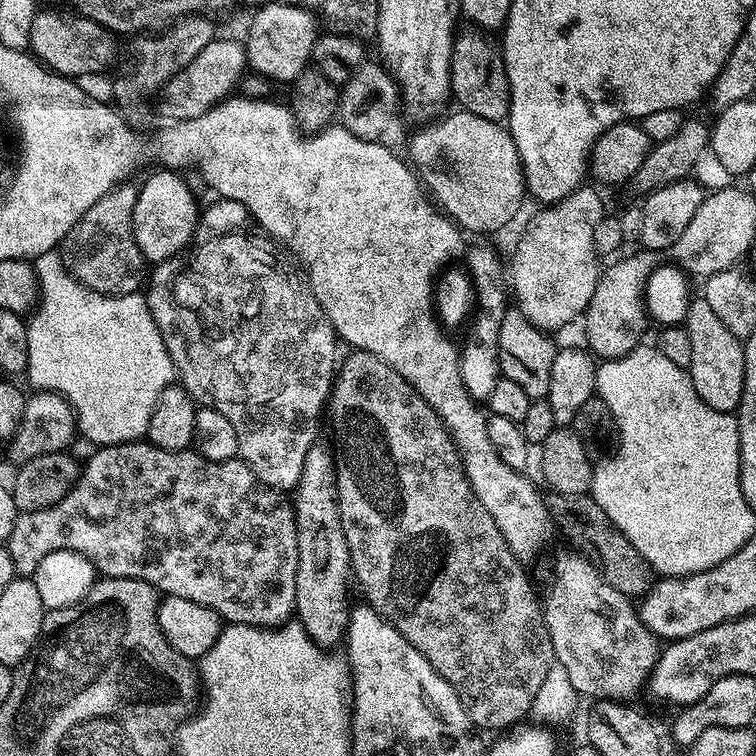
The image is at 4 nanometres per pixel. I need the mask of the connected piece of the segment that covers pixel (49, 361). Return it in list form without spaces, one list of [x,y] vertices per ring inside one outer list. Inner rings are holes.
[[[53,250],[42,254],[34,262],[36,269],[36,282],[38,285],[38,303],[35,305],[34,311],[31,313],[28,325],[28,370],[26,379],[33,385],[33,389],[42,392],[56,392],[59,396],[64,397],[68,404],[76,414],[76,426],[79,435],[85,436],[92,443],[92,446],[103,446],[105,444],[130,444],[140,442],[147,437],[148,427],[150,426],[150,414],[154,414],[154,406],[158,402],[158,398],[162,394],[162,390],[166,390],[177,379],[178,364],[175,359],[166,364],[166,353],[170,348],[152,348],[152,327],[158,323],[157,317],[152,316],[152,312],[148,309],[148,304],[143,300],[140,292],[131,292],[125,296],[103,296],[94,290],[90,290],[84,284],[69,276],[64,264],[60,261],[59,251]]]

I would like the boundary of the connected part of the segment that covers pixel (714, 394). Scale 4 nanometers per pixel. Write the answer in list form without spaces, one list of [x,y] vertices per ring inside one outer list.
[[[702,296],[689,301],[684,327],[690,334],[691,346],[691,362],[686,371],[698,396],[711,409],[731,413],[737,411],[745,384],[744,348],[741,339],[726,329],[718,314],[714,313]]]

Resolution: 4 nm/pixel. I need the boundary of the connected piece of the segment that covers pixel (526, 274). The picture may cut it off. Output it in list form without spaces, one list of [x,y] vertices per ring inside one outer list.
[[[581,186],[575,188],[564,200],[560,201],[559,204],[553,206],[544,206],[539,210],[540,213],[529,222],[524,228],[524,233],[520,236],[520,241],[516,244],[516,249],[512,252],[512,288],[510,284],[510,292],[516,295],[514,300],[515,307],[520,309],[521,314],[530,321],[534,326],[544,329],[545,332],[552,334],[555,333],[556,329],[560,326],[565,325],[575,316],[585,313],[585,309],[588,307],[588,303],[591,302],[591,296],[595,292],[597,280],[599,280],[602,273],[601,265],[596,265],[598,261],[598,254],[594,250],[594,226],[598,226],[598,222],[606,214],[606,208],[604,208],[604,200],[595,192],[594,189],[588,188],[589,186]]]

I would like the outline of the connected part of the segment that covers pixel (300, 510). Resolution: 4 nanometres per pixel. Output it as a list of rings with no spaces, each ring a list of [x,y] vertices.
[[[317,442],[312,445],[312,449],[306,454],[306,462],[302,462],[302,478],[298,478],[298,482],[296,483],[294,489],[294,515],[296,518],[296,537],[298,538],[298,578],[296,579],[296,610],[294,613],[295,619],[299,622],[299,624],[304,627],[306,630],[306,634],[308,637],[312,639],[314,643],[316,643],[317,647],[323,650],[332,650],[330,648],[334,647],[336,643],[343,641],[345,639],[347,630],[348,630],[348,614],[350,611],[350,603],[348,604],[348,578],[350,582],[350,577],[353,575],[352,573],[352,559],[350,558],[350,554],[348,553],[348,547],[346,546],[346,534],[342,534],[342,522],[340,521],[340,511],[338,510],[338,502],[336,501],[336,462],[333,456],[333,453],[329,451],[327,447],[324,448],[322,446],[323,443]]]

